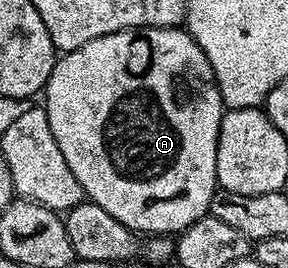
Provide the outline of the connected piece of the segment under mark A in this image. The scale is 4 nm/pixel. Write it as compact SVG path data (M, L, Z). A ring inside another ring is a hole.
M142 26L134 30L120 30L117 34L107 34L90 40L77 50L61 53L50 72L50 80L42 91L42 105L48 113L50 132L54 132L54 140L58 140L58 148L62 151L62 156L66 156L66 164L70 172L74 172L74 180L78 180L78 184L83 188L87 201L98 204L98 208L106 208L106 212L110 212L114 220L126 224L126 228L144 236L176 236L211 211L212 197L216 195L218 189L216 141L226 103L220 95L216 77L210 68L210 60L206 60L206 52L198 48L198 44L189 36L187 29L171 26Z

